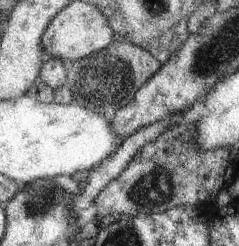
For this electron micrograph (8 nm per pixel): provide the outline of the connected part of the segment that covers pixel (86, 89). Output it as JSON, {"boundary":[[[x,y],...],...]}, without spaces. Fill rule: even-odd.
{"boundary":[[[112,41],[102,51],[88,55],[66,64],[67,86],[72,90],[76,105],[92,109],[107,119],[111,119],[116,111],[126,107],[139,88],[156,75],[162,68],[162,62],[147,49],[130,41]]]}

